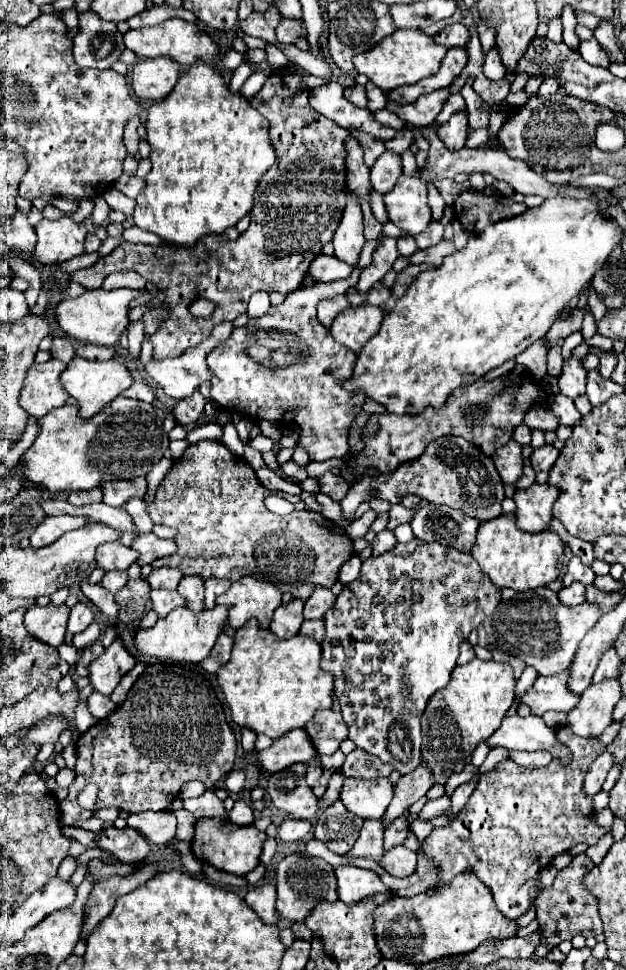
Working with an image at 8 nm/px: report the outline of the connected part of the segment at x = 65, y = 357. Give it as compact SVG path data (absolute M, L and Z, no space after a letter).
M58 336L58 338L54 338L52 348L50 348L52 358L58 358L60 362L68 364L68 362L74 358L74 352L76 352L76 348L74 348L74 344L72 344L70 338L66 338L66 336Z

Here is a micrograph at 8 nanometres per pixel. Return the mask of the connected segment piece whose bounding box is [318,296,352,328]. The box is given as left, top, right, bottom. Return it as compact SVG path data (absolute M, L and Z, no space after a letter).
M334 296L334 298L322 300L322 302L318 302L318 322L324 324L326 328L330 328L332 322L334 322L334 318L338 314L342 314L344 310L348 310L348 308L352 308L352 306L342 296Z

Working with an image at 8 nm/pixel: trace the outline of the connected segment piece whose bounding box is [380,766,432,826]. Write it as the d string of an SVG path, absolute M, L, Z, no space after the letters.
M418 766L416 770L412 770L410 774L402 776L398 780L398 784L394 786L394 798L388 806L388 810L384 812L384 816L380 818L380 822L384 826L392 824L398 816L402 816L416 800L420 800L428 788L432 788L432 774L426 766Z

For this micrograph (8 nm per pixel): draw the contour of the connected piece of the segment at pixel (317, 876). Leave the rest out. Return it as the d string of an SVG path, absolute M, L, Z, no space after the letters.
M290 854L286 856L278 868L276 868L276 890L278 890L278 900L276 900L276 910L282 918L290 922L304 922L304 918L310 914L312 906L318 902L336 902L336 876L334 868L326 864L322 858L310 856L310 854Z

